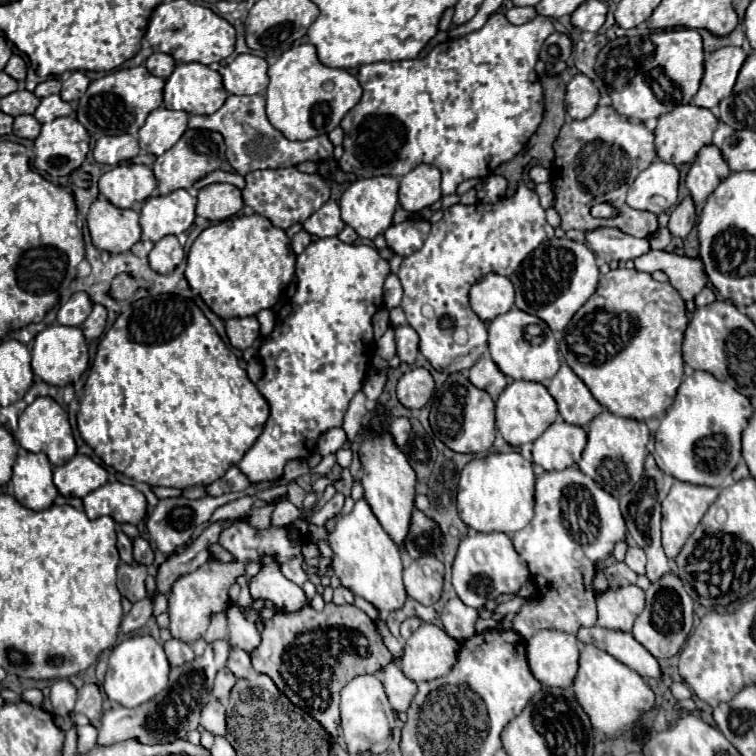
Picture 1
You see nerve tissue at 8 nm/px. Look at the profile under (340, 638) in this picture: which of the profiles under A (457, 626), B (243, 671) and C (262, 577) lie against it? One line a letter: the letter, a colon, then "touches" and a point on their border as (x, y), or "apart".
A: apart
B: touches (251, 662)
C: touches (295, 610)

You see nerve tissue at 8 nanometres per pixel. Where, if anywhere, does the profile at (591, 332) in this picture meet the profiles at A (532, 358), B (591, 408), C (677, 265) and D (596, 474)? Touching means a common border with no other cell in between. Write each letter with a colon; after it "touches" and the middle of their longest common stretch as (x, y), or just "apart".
A: touches (558, 349)
B: touches (584, 383)
C: touches (677, 291)
D: touches (623, 416)

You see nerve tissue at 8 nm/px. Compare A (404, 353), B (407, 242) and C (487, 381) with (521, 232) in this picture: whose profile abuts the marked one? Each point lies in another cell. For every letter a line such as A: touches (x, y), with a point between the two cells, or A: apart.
A: touches (418, 336)
B: touches (421, 246)
C: touches (476, 361)

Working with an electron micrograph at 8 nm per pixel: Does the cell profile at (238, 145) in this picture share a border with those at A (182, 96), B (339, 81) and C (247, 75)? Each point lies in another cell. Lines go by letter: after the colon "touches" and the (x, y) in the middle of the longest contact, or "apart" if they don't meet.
A: touches (213, 112)
B: touches (280, 131)
C: touches (246, 95)

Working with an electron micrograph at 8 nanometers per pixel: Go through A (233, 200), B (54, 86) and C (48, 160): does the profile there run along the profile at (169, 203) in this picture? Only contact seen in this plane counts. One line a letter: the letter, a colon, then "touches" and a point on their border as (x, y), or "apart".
A: touches (195, 204)
B: apart
C: apart

